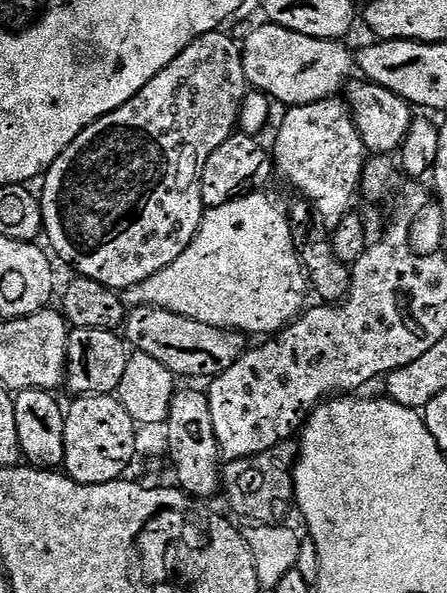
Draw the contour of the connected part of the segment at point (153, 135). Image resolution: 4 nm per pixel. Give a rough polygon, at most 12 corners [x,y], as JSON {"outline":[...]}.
{"outline":[[226,30],[88,125],[45,239],[135,288],[200,230],[248,85]]}

